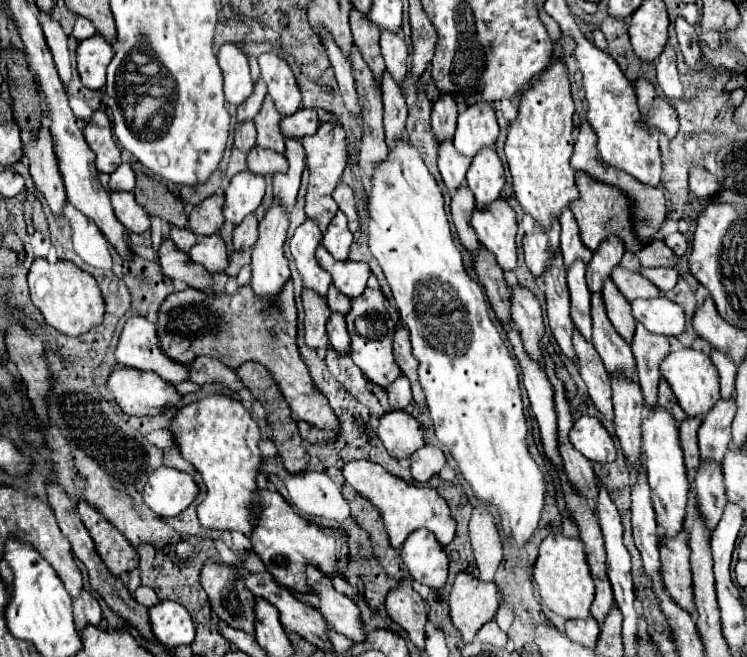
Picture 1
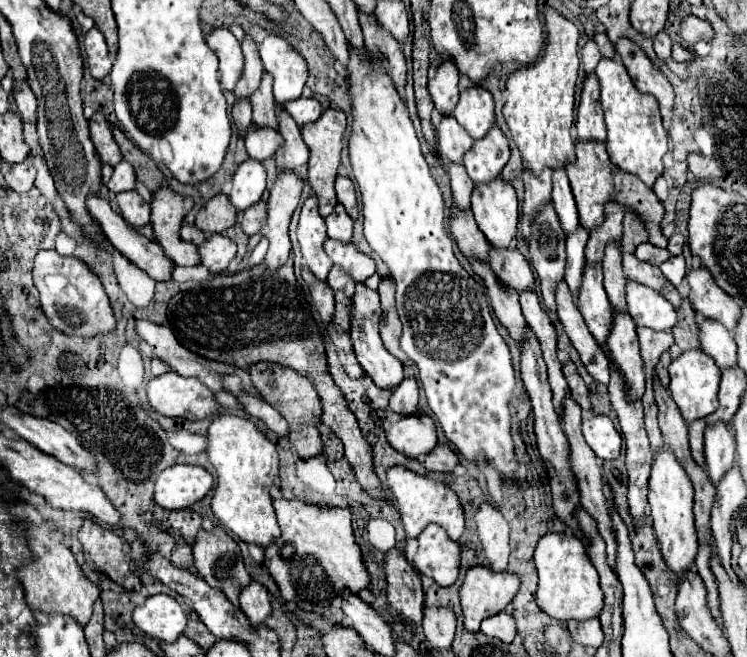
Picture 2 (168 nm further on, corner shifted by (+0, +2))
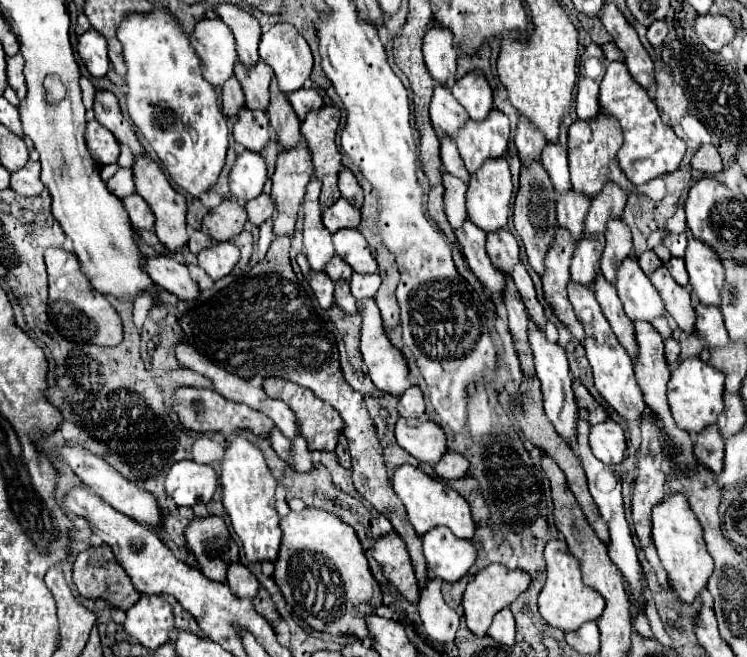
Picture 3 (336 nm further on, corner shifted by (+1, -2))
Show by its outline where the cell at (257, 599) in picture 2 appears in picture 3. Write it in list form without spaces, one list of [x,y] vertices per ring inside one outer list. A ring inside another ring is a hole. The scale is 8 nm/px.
[[[241,563],[229,565],[227,583],[229,583],[233,595],[237,595],[239,599],[245,599],[245,597],[253,599],[257,595],[257,591],[259,591],[259,581]]]

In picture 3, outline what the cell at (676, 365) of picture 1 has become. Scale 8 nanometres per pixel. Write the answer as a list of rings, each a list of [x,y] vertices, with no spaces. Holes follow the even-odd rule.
[[[687,357],[683,359],[671,373],[669,385],[667,385],[667,399],[673,413],[673,419],[679,427],[683,427],[689,433],[699,433],[707,425],[713,425],[717,421],[717,415],[723,409],[723,375],[713,365],[699,357]]]

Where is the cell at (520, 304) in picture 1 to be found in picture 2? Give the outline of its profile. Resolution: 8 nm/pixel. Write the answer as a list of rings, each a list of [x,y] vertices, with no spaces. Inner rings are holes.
[[[490,247],[488,263],[496,277],[516,291],[524,291],[528,285],[534,289],[534,275],[526,257],[518,249],[496,249]]]

